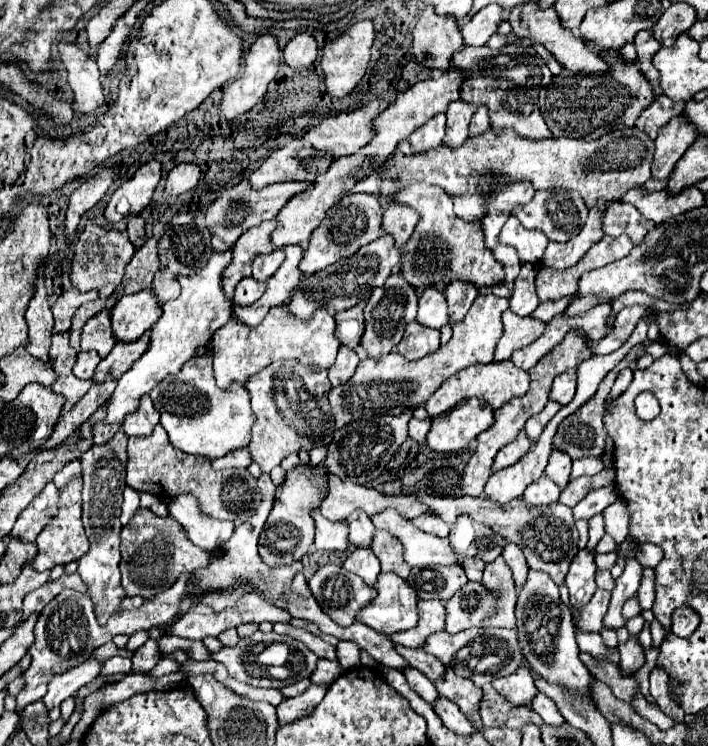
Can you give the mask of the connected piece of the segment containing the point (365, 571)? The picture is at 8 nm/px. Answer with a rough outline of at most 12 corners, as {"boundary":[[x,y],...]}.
{"boundary":[[354,549],[344,569],[376,585],[380,561],[372,549]]}

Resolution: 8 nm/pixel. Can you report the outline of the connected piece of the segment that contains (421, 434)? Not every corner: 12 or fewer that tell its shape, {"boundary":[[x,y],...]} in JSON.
{"boundary":[[410,419],[408,435],[416,443],[426,441],[430,421]]}

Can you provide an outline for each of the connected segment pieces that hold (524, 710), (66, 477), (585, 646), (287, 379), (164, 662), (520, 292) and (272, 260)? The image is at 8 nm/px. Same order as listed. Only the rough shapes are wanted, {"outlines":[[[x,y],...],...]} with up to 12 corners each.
{"outlines":[[[484,685],[484,727],[522,729],[544,725],[532,707],[514,707],[492,685]],[[80,459],[72,461],[54,477],[62,491],[74,477],[82,477]],[[576,633],[580,651],[606,659],[616,649],[602,643],[600,633]],[[274,361],[246,389],[250,451],[270,473],[330,445],[324,369]],[[166,657],[153,668],[153,676],[177,672],[180,665]],[[524,263],[514,281],[510,309],[530,315],[540,303],[534,291],[536,267]],[[282,249],[256,257],[252,277],[266,279],[284,261]]]}

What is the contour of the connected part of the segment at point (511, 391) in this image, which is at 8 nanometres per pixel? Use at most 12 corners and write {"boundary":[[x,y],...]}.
{"boundary":[[510,361],[458,371],[426,401],[434,417],[470,397],[492,409],[524,395]]}

